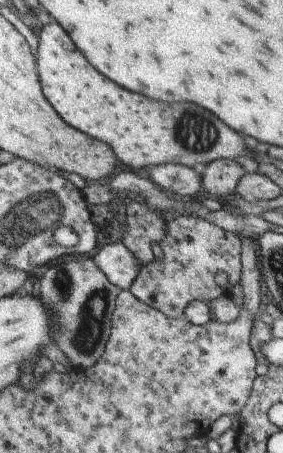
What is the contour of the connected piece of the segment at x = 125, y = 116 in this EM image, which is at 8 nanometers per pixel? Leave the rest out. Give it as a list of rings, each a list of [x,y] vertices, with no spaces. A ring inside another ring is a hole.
[[[58,22],[42,27],[37,60],[44,94],[60,116],[91,137],[108,142],[119,160],[132,168],[176,163],[201,169],[218,159],[247,156],[254,160],[256,156],[254,150],[246,149],[244,135],[228,128],[212,112],[196,104],[158,104],[106,78],[88,62]]]

